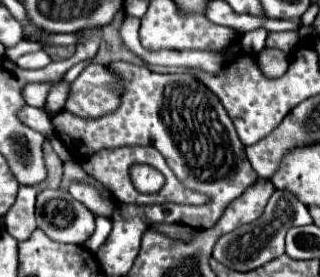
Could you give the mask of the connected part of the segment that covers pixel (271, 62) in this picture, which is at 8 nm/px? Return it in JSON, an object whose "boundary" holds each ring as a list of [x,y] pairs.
{"boundary":[[[263,49],[257,55],[257,65],[259,65],[259,69],[263,69],[265,77],[275,79],[287,71],[289,57],[285,53],[281,53],[279,49]]]}

